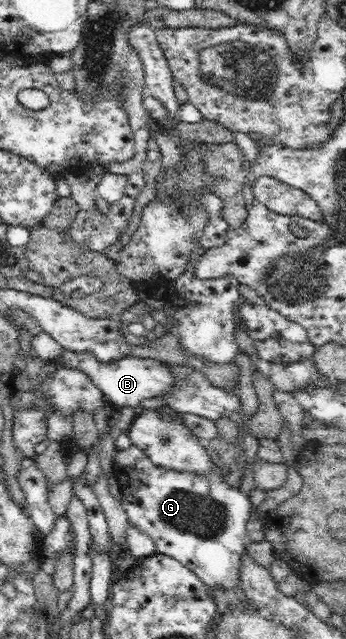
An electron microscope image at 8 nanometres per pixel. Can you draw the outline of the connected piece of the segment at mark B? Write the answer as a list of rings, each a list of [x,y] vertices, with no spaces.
[[[63,350],[55,362],[59,367],[83,370],[93,380],[95,386],[101,389],[105,397],[121,408],[127,406],[137,407],[141,401],[145,401],[149,397],[157,397],[161,393],[167,393],[175,385],[175,376],[173,376],[171,368],[165,362],[159,361],[159,359],[138,358],[127,355],[105,363],[99,361],[92,351],[75,353],[71,350]]]

